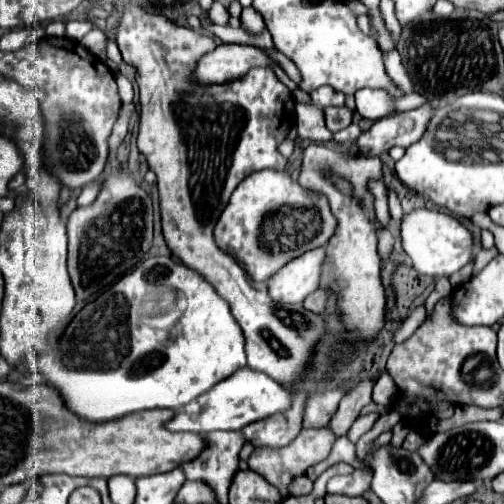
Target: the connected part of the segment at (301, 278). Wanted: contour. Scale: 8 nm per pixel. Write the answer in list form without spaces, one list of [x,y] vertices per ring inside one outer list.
[[[312,249],[278,269],[268,279],[268,293],[276,303],[302,303],[318,289],[324,249]]]

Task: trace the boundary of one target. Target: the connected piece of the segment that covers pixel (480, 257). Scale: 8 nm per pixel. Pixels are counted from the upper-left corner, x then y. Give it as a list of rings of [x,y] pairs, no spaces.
[[[493,246],[491,249],[485,250],[485,249],[479,249],[476,252],[476,259],[473,266],[473,276],[476,275],[474,273],[475,271],[478,273],[480,270],[482,270],[493,258],[489,258],[489,250],[498,251],[495,246]]]

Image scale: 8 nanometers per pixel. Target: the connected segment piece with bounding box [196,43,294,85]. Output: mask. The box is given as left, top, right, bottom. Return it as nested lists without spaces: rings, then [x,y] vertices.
[[[222,43],[208,55],[200,59],[196,67],[196,79],[200,83],[224,83],[232,79],[240,79],[252,67],[268,65],[274,69],[278,79],[286,85],[294,85],[288,75],[268,57],[264,49],[252,45],[236,45],[236,43]]]

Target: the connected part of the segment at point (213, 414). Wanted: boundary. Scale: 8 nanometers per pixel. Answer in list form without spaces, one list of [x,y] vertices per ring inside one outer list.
[[[242,367],[236,373],[232,373],[232,377],[212,387],[208,393],[196,397],[196,401],[184,405],[178,413],[174,413],[176,417],[164,423],[164,427],[170,431],[190,431],[190,433],[210,433],[216,429],[240,431],[244,425],[250,425],[252,421],[264,419],[276,411],[286,411],[288,405],[290,405],[290,395],[280,383],[276,383],[272,377],[268,377],[262,371]]]

